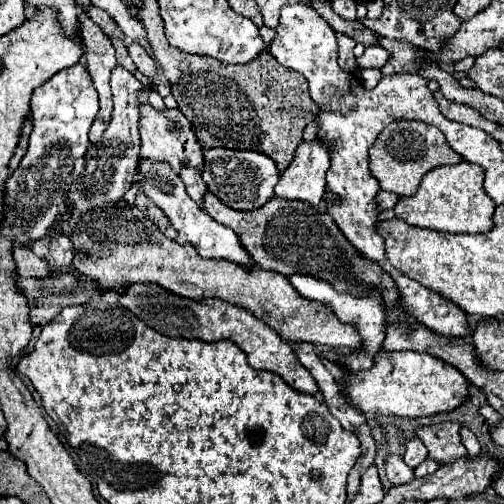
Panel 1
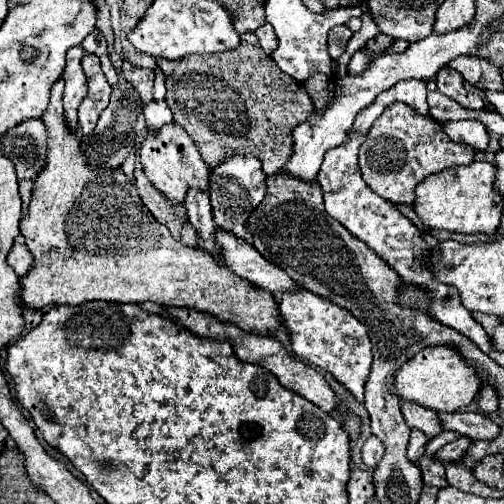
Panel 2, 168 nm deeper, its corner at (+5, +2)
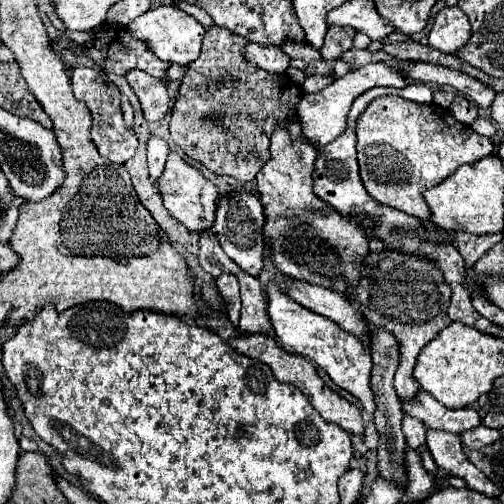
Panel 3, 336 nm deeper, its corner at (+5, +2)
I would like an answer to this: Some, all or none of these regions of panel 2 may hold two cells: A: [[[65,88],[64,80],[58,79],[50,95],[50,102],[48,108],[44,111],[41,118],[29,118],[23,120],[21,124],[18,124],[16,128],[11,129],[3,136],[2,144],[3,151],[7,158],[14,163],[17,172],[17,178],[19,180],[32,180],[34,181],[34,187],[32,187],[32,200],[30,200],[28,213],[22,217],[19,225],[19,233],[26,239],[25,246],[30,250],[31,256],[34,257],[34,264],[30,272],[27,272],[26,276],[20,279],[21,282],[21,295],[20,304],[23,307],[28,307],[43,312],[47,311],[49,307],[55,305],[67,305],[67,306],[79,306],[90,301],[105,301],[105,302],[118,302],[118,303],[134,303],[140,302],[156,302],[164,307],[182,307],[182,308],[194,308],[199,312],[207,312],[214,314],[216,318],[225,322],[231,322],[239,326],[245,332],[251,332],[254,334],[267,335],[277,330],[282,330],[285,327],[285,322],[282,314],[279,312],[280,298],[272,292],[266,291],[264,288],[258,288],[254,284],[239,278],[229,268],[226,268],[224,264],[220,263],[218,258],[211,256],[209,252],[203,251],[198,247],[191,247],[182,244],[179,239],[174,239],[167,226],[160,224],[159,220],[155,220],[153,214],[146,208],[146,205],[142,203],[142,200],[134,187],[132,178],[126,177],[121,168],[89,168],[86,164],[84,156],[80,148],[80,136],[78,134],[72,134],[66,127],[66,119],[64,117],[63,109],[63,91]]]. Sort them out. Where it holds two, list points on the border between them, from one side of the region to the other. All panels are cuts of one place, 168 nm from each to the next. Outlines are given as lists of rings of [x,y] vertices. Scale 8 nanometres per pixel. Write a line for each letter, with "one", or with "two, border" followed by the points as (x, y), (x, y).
A: two, border (41, 118), (46, 134), (46, 162), (34, 181)

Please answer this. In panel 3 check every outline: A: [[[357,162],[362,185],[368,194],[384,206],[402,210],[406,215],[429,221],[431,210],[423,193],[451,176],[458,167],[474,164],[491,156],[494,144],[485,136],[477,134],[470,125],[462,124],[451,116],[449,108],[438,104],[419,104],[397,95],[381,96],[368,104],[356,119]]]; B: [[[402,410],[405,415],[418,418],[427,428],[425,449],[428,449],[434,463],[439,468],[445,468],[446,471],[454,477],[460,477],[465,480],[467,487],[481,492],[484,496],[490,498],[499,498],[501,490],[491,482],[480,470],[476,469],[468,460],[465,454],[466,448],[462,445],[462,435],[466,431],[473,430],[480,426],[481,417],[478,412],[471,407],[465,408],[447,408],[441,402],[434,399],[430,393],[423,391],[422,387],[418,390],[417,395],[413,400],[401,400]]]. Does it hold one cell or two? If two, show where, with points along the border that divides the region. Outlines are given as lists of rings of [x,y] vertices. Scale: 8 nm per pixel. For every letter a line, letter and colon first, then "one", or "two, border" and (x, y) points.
A: one
B: two, border (427, 429), (439, 429), (461, 435)

